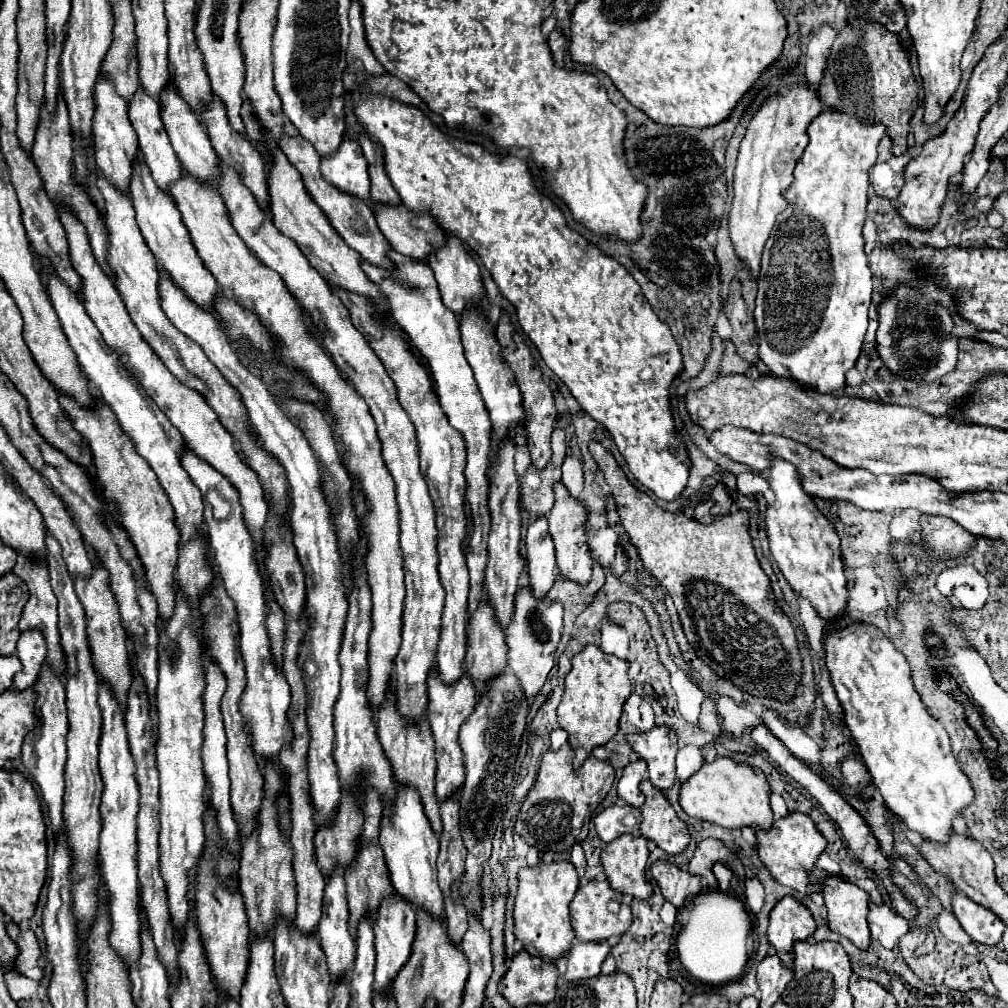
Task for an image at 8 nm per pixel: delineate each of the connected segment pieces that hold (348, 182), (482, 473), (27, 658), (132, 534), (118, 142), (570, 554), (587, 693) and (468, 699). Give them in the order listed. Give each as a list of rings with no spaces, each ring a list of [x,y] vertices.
[[[343,140],[335,154],[323,156],[321,174],[327,182],[337,186],[339,190],[369,200],[367,160],[361,152],[359,142]]]
[[[389,250],[389,258],[393,262],[393,270],[369,264],[361,260],[361,270],[365,276],[379,286],[381,294],[387,300],[391,318],[409,334],[413,348],[421,354],[421,358],[427,360],[431,368],[431,376],[435,382],[435,394],[449,418],[449,424],[463,432],[467,442],[467,500],[471,504],[473,512],[473,534],[469,540],[469,554],[467,554],[467,568],[471,576],[471,588],[469,588],[469,610],[475,610],[479,604],[479,598],[483,596],[483,570],[487,564],[487,536],[489,536],[489,508],[487,508],[487,492],[489,492],[489,452],[491,452],[491,420],[487,414],[487,408],[481,400],[477,382],[473,378],[473,370],[469,362],[465,360],[461,336],[459,336],[459,322],[447,306],[443,306],[437,282],[433,278],[431,268],[427,262],[415,262],[415,258],[407,258],[395,250]]]
[[[25,630],[19,638],[17,656],[23,668],[19,674],[15,674],[15,688],[25,690],[37,682],[39,670],[47,656],[47,644],[43,642],[43,634],[39,630]]]
[[[59,394],[59,404],[67,412],[69,420],[73,422],[73,428],[83,434],[87,440],[91,452],[93,452],[93,462],[97,468],[97,482],[103,486],[103,494],[107,498],[115,500],[119,504],[119,514],[121,514],[121,524],[127,530],[129,538],[133,540],[137,554],[145,566],[147,582],[149,588],[153,590],[159,612],[163,618],[171,618],[173,608],[175,608],[175,568],[177,568],[177,544],[179,544],[179,530],[175,526],[175,514],[173,506],[167,498],[167,492],[159,484],[155,472],[139,454],[135,452],[133,442],[119,430],[119,422],[115,422],[115,414],[107,410],[107,404],[103,404],[101,398],[93,398],[91,408],[79,404],[67,394]]]
[[[99,76],[97,86],[95,86],[95,116],[93,116],[93,148],[95,148],[95,160],[99,172],[109,178],[115,186],[121,190],[129,188],[129,178],[133,172],[133,160],[139,150],[137,144],[137,134],[129,122],[127,116],[127,102],[115,92],[113,82],[107,76]]]
[[[555,482],[555,504],[549,512],[549,532],[553,536],[555,542],[555,550],[557,550],[557,568],[561,570],[561,574],[573,582],[579,584],[587,584],[591,578],[591,552],[587,546],[587,534],[585,534],[585,522],[587,522],[587,506],[573,498],[567,488],[563,486],[563,482]]]
[[[589,644],[573,658],[573,668],[565,678],[563,700],[557,708],[557,720],[569,734],[569,744],[575,752],[573,768],[577,770],[585,758],[591,756],[595,746],[603,746],[617,732],[623,704],[631,694],[631,682],[627,676],[629,662],[605,654],[599,646]]]
[[[435,670],[435,674],[431,674],[431,682],[427,684],[427,694],[431,694],[431,702],[427,704],[427,718],[433,728],[433,736],[435,736],[435,744],[437,744],[437,750],[435,750],[437,786],[435,788],[437,788],[437,798],[441,802],[441,800],[449,798],[453,792],[457,792],[465,782],[463,752],[461,752],[457,738],[459,738],[461,724],[467,720],[467,716],[473,712],[473,708],[477,704],[477,694],[475,694],[475,686],[467,674],[463,674],[463,678],[459,682],[455,682],[455,686],[443,686],[443,682],[439,682],[439,670]]]

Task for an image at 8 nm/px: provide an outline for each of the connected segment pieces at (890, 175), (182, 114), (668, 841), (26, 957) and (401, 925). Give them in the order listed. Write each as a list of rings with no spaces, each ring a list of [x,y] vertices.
[[[885,136],[879,142],[879,156],[875,166],[869,170],[869,182],[873,188],[873,194],[889,198],[891,202],[897,200],[901,186],[903,186],[903,168],[911,160],[911,154],[905,152],[901,156],[891,154],[891,138]]]
[[[173,78],[163,88],[161,98],[159,98],[159,104],[161,104],[161,120],[165,124],[165,130],[169,134],[169,140],[173,144],[173,150],[175,150],[177,158],[181,160],[183,170],[187,170],[191,176],[195,176],[195,178],[199,178],[203,182],[215,182],[215,178],[219,176],[219,164],[217,164],[219,158],[213,152],[211,142],[209,142],[209,136],[207,136],[205,128],[201,126],[199,118],[195,116],[195,112],[191,110],[191,106],[187,106],[187,102],[183,98],[179,98],[179,92],[175,90]]]
[[[649,780],[641,782],[639,790],[647,798],[641,810],[643,812],[643,822],[639,826],[641,834],[653,840],[667,854],[683,852],[691,840],[685,822],[679,820],[673,806],[667,802],[665,794],[657,790]]]
[[[31,928],[19,930],[15,944],[19,946],[19,956],[15,958],[15,970],[17,974],[23,974],[31,980],[41,980],[43,970],[39,968],[39,956],[41,956],[41,946],[33,934]]]
[[[395,892],[379,904],[377,918],[375,918],[375,924],[373,924],[375,950],[377,950],[373,988],[377,992],[389,992],[389,982],[397,976],[401,966],[407,962],[407,958],[411,954],[411,944],[415,940],[415,928],[417,928],[415,920],[417,920],[415,908],[411,906],[411,902],[403,902],[403,898],[399,898],[399,894],[395,894]]]

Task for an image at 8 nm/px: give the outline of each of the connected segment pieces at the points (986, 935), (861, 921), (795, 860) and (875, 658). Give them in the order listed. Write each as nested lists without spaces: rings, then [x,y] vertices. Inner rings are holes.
[[[957,892],[953,896],[953,912],[973,942],[985,944],[985,946],[999,944],[1005,924],[991,910],[977,906],[975,902],[967,900],[965,894]]]
[[[827,874],[823,878],[823,896],[831,932],[849,938],[857,948],[869,948],[869,894],[853,882]]]
[[[789,812],[787,816],[775,820],[769,830],[755,828],[755,836],[757,836],[757,852],[759,852],[759,858],[769,868],[769,872],[773,874],[773,878],[779,884],[783,884],[787,888],[793,888],[793,890],[797,890],[801,894],[811,894],[809,872],[813,870],[819,854],[827,846],[827,840],[815,828],[813,820],[807,814]]]
[[[855,622],[855,626],[849,628],[851,630],[827,630],[825,642],[826,665],[831,670],[833,688],[845,710],[845,726],[849,728],[853,742],[857,744],[859,754],[873,778],[873,784],[879,788],[887,808],[897,814],[921,838],[933,842],[947,842],[953,834],[953,820],[975,798],[973,786],[969,778],[963,776],[963,770],[951,752],[945,728],[937,718],[927,712],[927,706],[923,706],[919,694],[915,692],[905,656],[889,642],[879,628],[863,622]],[[843,648],[849,648],[849,654],[841,654],[839,650]]]

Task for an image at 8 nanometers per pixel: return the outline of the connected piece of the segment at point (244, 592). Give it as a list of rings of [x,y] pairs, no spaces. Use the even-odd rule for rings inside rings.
[[[189,448],[183,450],[181,466],[191,476],[193,484],[203,494],[205,504],[205,524],[209,530],[209,542],[211,552],[215,556],[217,568],[221,572],[221,578],[225,582],[227,594],[233,598],[241,628],[241,654],[247,666],[247,688],[241,696],[241,712],[249,720],[251,730],[251,744],[257,754],[257,758],[275,758],[283,744],[291,742],[291,722],[287,720],[287,710],[291,704],[291,692],[289,684],[281,670],[275,670],[275,658],[271,658],[271,640],[265,628],[267,618],[267,600],[265,600],[265,580],[261,576],[261,570],[257,568],[251,572],[251,566],[257,566],[257,552],[253,538],[243,522],[243,506],[239,502],[239,492],[235,486],[217,472],[209,462],[199,460],[197,454],[193,454]]]

